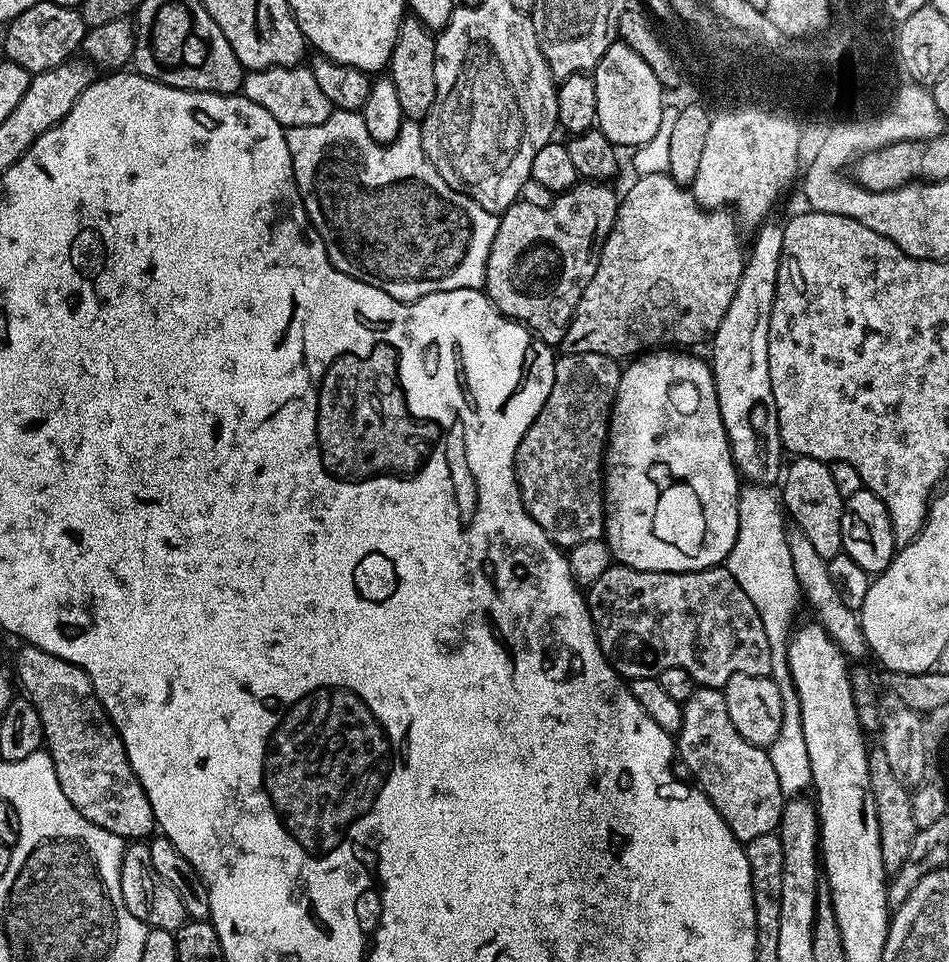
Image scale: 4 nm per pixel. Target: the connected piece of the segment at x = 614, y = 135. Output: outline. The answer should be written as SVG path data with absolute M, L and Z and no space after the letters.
M619 42L611 44L595 66L594 79L598 94L596 122L600 132L606 134L612 144L634 150L658 134L666 107L666 92L661 88L654 70L650 70L650 66L646 66L646 62L630 50L630 46Z

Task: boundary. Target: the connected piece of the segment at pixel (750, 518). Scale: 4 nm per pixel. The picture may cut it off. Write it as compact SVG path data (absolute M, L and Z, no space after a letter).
M753 484L745 485L741 489L738 537L730 550L726 566L730 574L734 574L738 586L746 590L746 598L754 602L754 610L758 610L758 618L762 618L762 626L766 630L766 642L770 642L771 677L781 689L782 722L778 736L766 751L770 766L774 766L778 786L782 786L782 794L785 798L796 798L812 788L810 754L806 754L806 734L802 734L800 703L788 669L788 642L792 639L794 625L797 623L796 611L800 604L802 608L802 593L798 578L794 574L794 562L790 558L786 514L779 497L771 492L767 487Z

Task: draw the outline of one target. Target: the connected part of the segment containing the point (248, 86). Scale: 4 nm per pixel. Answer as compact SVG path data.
M308 66L257 68L249 71L244 78L242 94L254 102L254 106L262 106L262 110L266 110L266 114L270 114L286 130L318 126L318 122L326 122L326 118L330 118L334 111L330 98L322 94L318 81Z

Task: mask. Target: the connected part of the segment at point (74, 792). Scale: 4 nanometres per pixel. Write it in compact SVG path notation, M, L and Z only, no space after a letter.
M136 777L132 780L61 780L59 788L84 818L125 840L142 840L155 831L153 807Z

